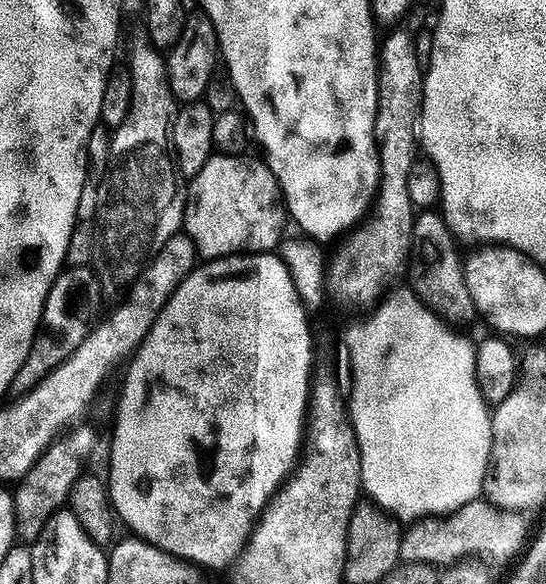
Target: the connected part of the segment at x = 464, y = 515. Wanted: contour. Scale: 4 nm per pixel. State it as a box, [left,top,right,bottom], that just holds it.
[400,500,528,568]

